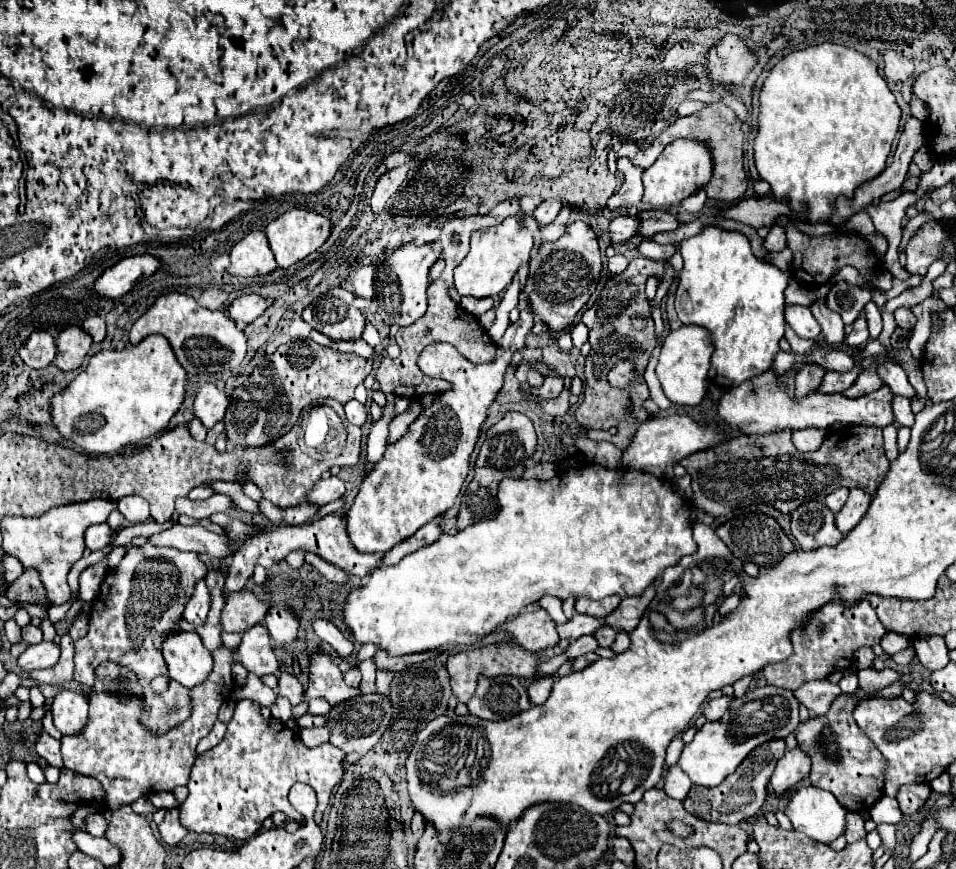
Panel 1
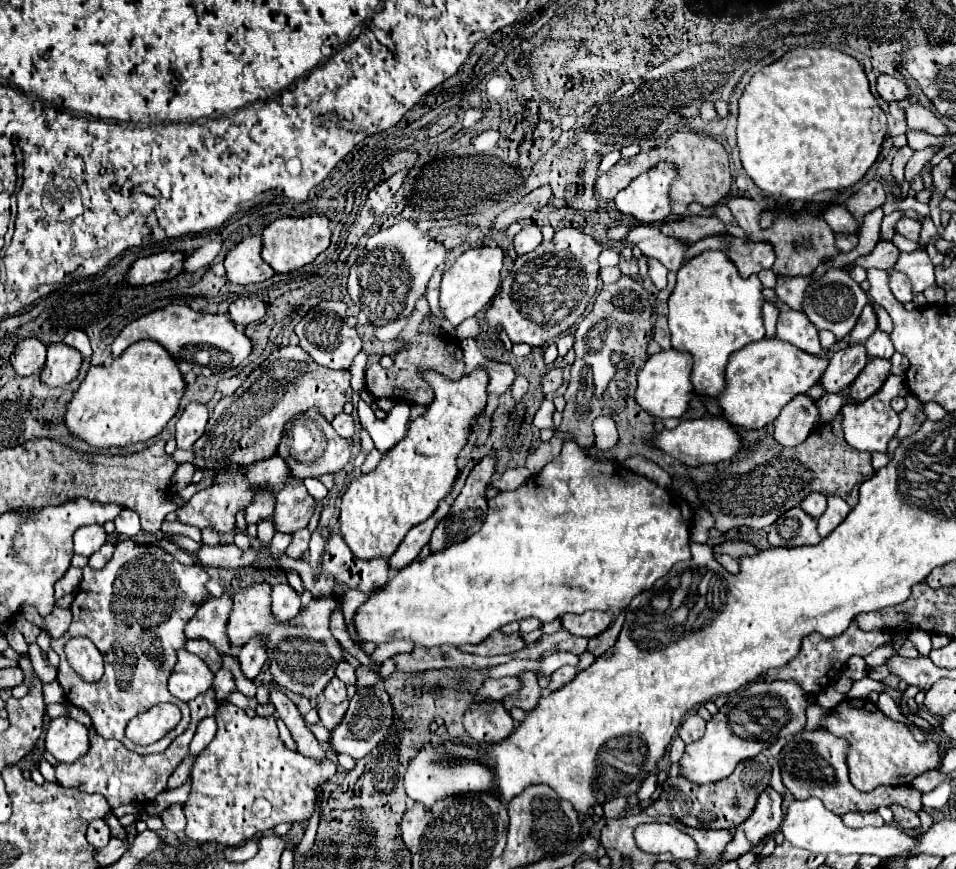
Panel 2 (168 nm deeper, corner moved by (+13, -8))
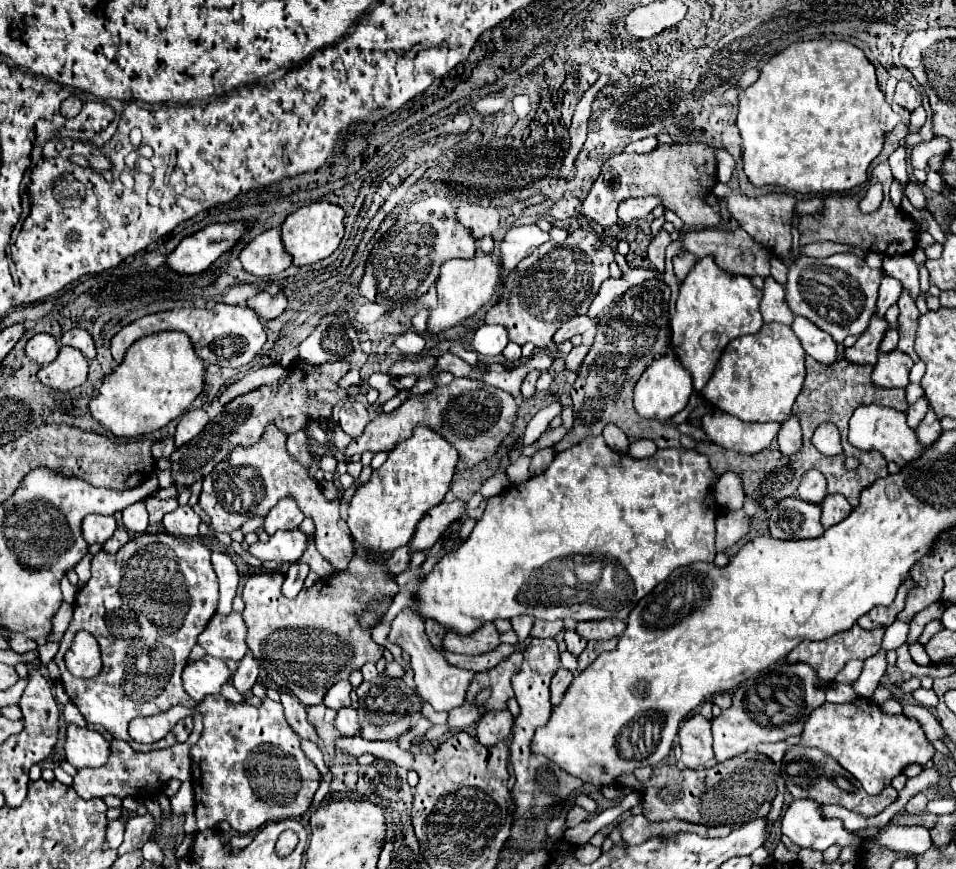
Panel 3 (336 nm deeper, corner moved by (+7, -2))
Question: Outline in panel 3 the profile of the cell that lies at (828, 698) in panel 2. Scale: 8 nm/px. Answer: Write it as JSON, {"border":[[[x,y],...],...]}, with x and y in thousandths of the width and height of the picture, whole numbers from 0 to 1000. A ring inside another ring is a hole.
{"border":[[[870,786],[868,793],[864,795],[864,807],[868,807],[868,809],[887,809],[893,804],[895,804],[895,797],[893,797],[891,788]]]}

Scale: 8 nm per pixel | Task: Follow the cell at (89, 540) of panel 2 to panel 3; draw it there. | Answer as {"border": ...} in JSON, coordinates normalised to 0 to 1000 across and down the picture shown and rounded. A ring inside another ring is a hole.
{"border":[[[90,593],[86,600],[86,616],[92,627],[107,627],[111,625],[121,611],[121,600],[119,595],[111,593]]]}

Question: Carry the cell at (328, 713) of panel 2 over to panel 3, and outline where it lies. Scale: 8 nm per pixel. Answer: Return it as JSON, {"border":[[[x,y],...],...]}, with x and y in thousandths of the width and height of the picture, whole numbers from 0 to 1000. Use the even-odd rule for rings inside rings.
{"border":[[[360,814],[354,818],[351,823],[351,839],[356,841],[356,846],[374,846],[374,841],[370,841],[370,837],[377,837],[374,825],[372,825],[372,816],[369,814]],[[362,818],[368,818],[368,823],[362,823]]]}

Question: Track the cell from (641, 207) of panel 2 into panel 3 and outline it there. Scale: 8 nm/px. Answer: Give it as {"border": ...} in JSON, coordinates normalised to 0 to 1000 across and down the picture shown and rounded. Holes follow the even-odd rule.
{"border":[[[665,227],[665,229],[653,229],[646,238],[646,250],[653,257],[659,257],[661,252],[672,252],[676,250],[682,241],[692,236],[692,229],[688,227]]]}

